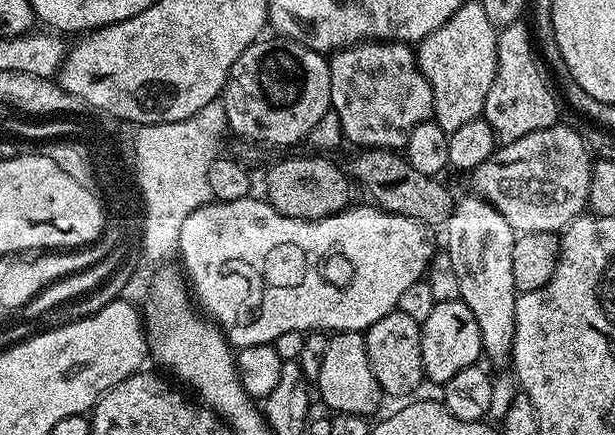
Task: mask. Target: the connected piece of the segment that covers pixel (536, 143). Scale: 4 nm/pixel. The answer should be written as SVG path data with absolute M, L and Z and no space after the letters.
M557 123L542 131L522 135L509 145L501 144L490 159L486 159L476 169L471 170L471 192L480 197L502 213L517 234L521 233L554 233L559 234L572 224L574 218L585 212L590 191L590 175L594 157L583 142L578 131Z

